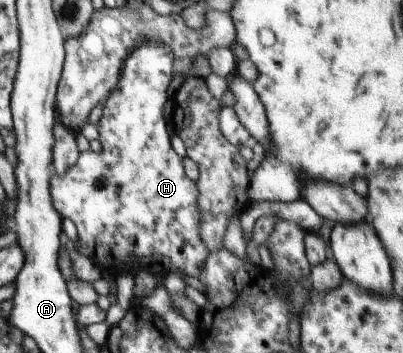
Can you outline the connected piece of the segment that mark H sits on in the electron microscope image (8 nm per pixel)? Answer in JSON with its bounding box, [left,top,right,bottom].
[51,40,211,282]

